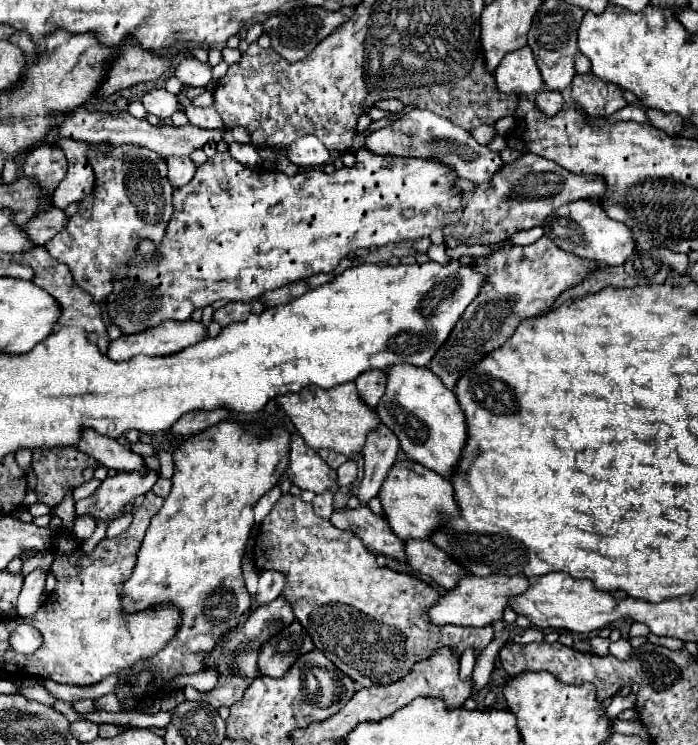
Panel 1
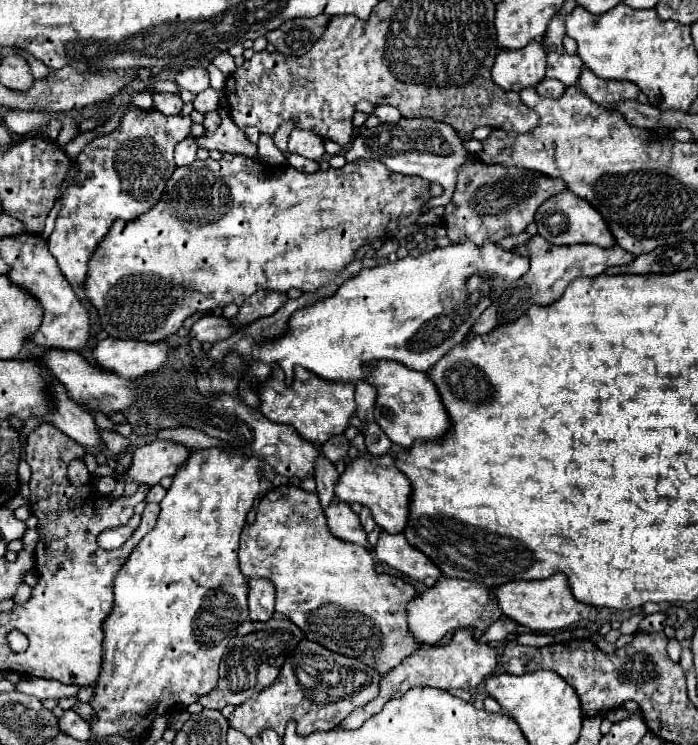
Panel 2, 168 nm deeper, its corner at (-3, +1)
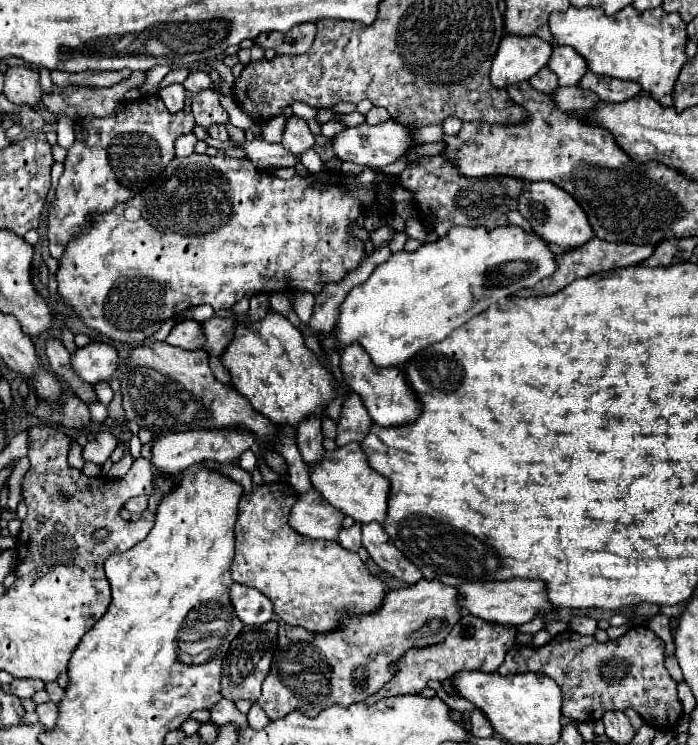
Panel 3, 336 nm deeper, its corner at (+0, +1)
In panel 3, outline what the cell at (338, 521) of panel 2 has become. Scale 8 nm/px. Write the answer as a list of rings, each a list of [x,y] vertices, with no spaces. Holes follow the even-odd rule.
[[[310,489],[298,495],[298,501],[290,509],[288,525],[312,539],[336,539],[342,519],[344,515],[338,509],[326,505],[326,501]]]

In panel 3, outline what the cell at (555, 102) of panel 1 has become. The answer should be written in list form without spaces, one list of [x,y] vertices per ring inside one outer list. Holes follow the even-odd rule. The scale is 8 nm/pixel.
[[[544,67],[544,69],[540,69],[540,73],[536,73],[536,77],[530,79],[530,85],[536,91],[540,91],[540,93],[550,95],[558,87],[558,77],[556,77],[554,71],[550,71],[548,67]]]

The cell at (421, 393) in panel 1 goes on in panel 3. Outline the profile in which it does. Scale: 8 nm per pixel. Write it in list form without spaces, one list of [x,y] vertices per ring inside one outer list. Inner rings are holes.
[[[352,343],[340,349],[340,371],[350,391],[360,395],[374,423],[382,427],[392,427],[416,421],[420,413],[420,403],[416,401],[416,395],[412,393],[408,381],[404,381],[404,371],[400,367],[378,367],[358,343]]]

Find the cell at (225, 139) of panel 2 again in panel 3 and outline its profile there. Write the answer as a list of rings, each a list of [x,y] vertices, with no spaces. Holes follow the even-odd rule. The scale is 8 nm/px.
[[[264,139],[244,141],[242,149],[246,151],[246,159],[252,161],[258,169],[282,169],[282,167],[296,167],[298,157],[288,153],[280,143],[266,143]]]

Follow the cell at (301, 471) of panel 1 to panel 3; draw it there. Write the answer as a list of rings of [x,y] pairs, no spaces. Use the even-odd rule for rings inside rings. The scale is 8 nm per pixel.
[[[146,341],[128,351],[114,377],[120,381],[126,417],[130,421],[136,421],[144,429],[150,429],[154,435],[168,435],[188,429],[222,429],[228,425],[244,425],[248,431],[256,433],[256,437],[268,437],[268,441],[276,441],[276,429],[272,429],[272,421],[250,409],[248,399],[240,395],[232,385],[224,385],[216,377],[212,377],[212,371],[208,367],[208,353],[204,353],[202,349],[186,351],[168,343]]]

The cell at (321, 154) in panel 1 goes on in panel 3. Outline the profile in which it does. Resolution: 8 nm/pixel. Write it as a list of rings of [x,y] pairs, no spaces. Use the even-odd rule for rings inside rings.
[[[290,115],[282,133],[282,145],[294,155],[300,155],[306,149],[314,147],[314,135],[310,133],[308,123],[296,115]]]

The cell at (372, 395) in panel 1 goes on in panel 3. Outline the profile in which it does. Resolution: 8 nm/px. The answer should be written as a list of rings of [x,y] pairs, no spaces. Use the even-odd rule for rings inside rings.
[[[350,393],[348,399],[342,405],[342,413],[338,417],[338,431],[336,431],[336,445],[342,447],[352,441],[362,441],[368,435],[368,429],[372,425],[372,419],[368,417],[368,411],[364,409],[360,397],[356,393]]]

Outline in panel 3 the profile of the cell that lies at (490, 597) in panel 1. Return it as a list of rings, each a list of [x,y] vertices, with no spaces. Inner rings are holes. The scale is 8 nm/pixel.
[[[422,579],[410,587],[388,591],[376,611],[346,615],[340,627],[326,633],[310,633],[304,627],[290,627],[278,621],[278,649],[262,685],[260,707],[270,719],[282,719],[290,711],[316,717],[332,703],[352,705],[364,701],[394,677],[394,667],[408,649],[444,641],[460,619],[456,599],[456,587]]]

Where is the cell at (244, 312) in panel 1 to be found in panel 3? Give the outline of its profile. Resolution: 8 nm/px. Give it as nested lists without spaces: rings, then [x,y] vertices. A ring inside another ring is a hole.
[[[184,319],[184,321],[176,323],[172,327],[166,343],[174,345],[174,347],[188,349],[188,351],[200,349],[204,345],[204,335],[200,331],[200,323],[194,321],[194,319]]]

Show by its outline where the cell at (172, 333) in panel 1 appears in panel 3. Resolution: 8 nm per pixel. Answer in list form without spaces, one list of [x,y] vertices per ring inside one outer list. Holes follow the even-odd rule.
[[[88,343],[70,357],[72,371],[86,383],[108,381],[118,367],[118,351],[106,343]]]

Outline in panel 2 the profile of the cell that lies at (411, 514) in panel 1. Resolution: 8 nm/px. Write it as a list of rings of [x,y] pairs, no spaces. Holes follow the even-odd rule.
[[[363,453],[359,459],[351,461],[351,465],[347,465],[345,473],[339,477],[337,487],[335,487],[335,495],[339,495],[341,501],[345,503],[361,503],[367,505],[377,521],[377,525],[381,525],[387,533],[403,533],[409,521],[409,505],[411,505],[411,493],[413,493],[413,485],[411,481],[405,477],[405,473],[401,473],[393,461],[391,455],[385,457],[371,457],[369,453]]]

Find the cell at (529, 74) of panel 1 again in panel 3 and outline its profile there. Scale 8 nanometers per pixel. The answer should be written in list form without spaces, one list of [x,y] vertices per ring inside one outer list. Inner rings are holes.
[[[504,35],[500,49],[492,61],[490,81],[496,87],[508,87],[520,81],[528,81],[550,59],[552,45],[536,35]]]

